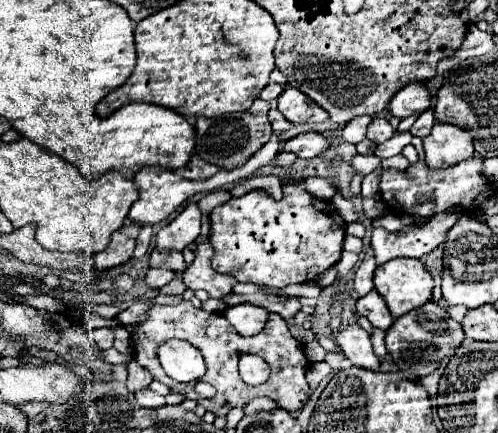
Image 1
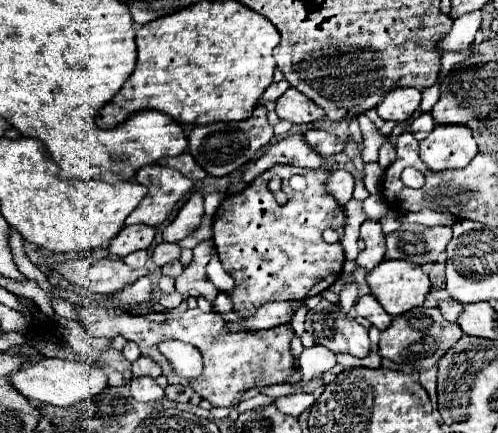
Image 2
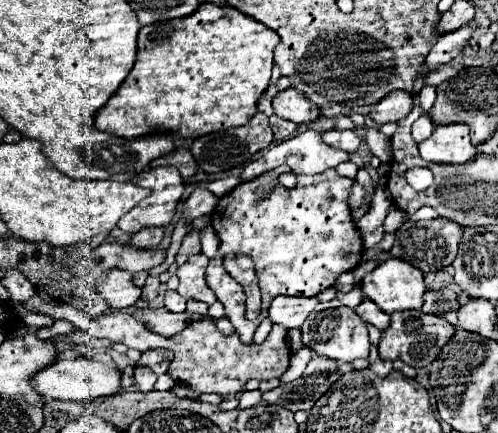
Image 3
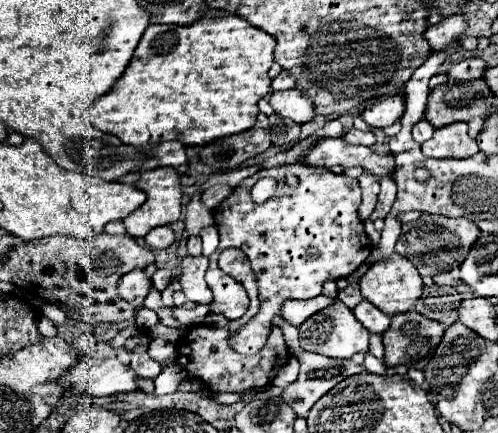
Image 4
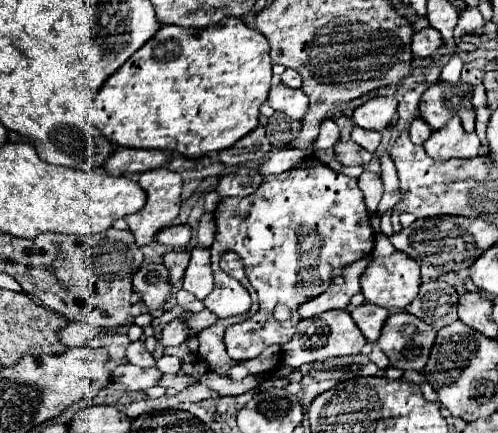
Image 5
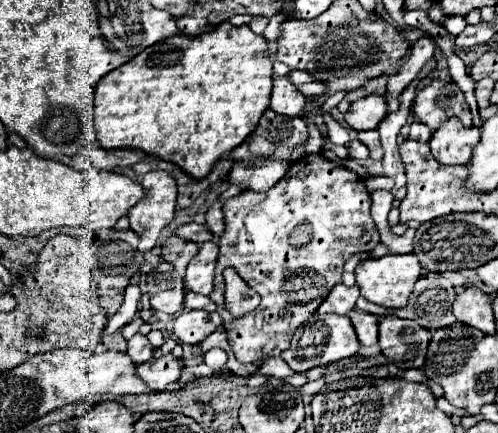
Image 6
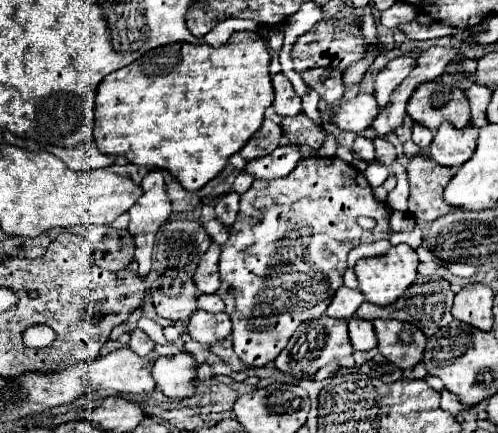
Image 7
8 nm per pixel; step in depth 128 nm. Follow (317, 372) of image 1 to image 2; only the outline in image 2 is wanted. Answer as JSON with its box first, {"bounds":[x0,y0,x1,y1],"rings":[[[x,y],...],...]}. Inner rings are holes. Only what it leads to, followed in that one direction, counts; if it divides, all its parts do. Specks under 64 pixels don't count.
{"bounds":[274,392,316,416],"rings":[[[298,392],[298,394],[290,394],[290,396],[282,396],[274,400],[274,406],[280,412],[292,414],[292,416],[300,416],[308,406],[312,406],[316,402],[316,394],[312,392]]]}

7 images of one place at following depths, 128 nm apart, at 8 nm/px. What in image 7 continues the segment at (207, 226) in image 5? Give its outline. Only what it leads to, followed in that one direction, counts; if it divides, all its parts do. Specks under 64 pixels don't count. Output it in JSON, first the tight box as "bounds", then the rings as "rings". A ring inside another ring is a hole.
{"bounds":[214,192,238,226],"rings":[[[236,192],[224,194],[214,206],[214,212],[216,212],[216,220],[220,220],[224,226],[232,226],[238,212],[238,194]]]}

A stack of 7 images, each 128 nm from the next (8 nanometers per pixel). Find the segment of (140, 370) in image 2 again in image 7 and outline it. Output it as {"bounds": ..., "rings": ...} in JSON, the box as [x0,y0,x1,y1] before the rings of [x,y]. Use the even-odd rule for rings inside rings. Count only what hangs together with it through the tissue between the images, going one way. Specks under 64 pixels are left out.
{"bounds":[186,310,232,344],"rings":[[[196,310],[186,326],[186,332],[200,344],[212,344],[216,340],[222,340],[230,334],[232,326],[228,320],[226,312],[218,312],[218,314],[210,314],[204,310]]]}

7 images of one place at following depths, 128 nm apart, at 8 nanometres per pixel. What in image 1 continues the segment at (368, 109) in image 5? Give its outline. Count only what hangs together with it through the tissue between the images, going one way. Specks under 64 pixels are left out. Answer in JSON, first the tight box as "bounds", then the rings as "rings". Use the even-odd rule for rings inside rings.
{"bounds":[388,82,432,120],"rings":[[[412,82],[412,84],[404,86],[400,92],[396,92],[396,96],[388,104],[388,110],[392,116],[402,120],[412,114],[420,114],[420,112],[428,110],[430,104],[432,104],[430,90],[420,82]]]}

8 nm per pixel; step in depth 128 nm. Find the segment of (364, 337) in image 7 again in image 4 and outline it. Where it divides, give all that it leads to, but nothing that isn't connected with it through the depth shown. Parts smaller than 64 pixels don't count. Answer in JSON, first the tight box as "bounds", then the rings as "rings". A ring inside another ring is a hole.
{"bounds":[354,300,390,332],"rings":[[[362,300],[354,310],[354,316],[362,322],[364,328],[368,328],[370,332],[384,332],[390,326],[390,316],[380,312],[374,304],[370,304],[368,300]]]}

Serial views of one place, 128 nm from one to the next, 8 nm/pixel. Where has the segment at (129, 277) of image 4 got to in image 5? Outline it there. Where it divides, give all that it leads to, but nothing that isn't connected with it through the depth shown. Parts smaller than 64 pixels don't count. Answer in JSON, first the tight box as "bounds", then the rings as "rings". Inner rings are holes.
{"bounds":[132,264,170,310],"rings":[[[146,264],[132,276],[132,290],[140,294],[142,302],[154,310],[160,308],[170,296],[168,272],[164,264]]]}

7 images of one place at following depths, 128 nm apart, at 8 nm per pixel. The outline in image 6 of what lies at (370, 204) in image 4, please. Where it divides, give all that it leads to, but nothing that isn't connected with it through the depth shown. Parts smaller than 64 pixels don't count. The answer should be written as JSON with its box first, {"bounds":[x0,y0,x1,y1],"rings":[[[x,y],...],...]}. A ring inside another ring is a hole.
{"bounds":[364,176,392,194],"rings":[[[370,176],[370,178],[364,178],[364,184],[366,184],[368,192],[372,194],[374,190],[390,190],[392,188],[392,178],[386,178],[386,176]]]}

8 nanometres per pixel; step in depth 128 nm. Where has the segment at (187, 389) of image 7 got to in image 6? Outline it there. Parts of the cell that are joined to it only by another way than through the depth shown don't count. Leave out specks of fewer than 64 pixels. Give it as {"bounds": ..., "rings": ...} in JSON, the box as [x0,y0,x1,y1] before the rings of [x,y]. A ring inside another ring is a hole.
{"bounds":[136,354,180,392],"rings":[[[168,354],[136,366],[136,376],[154,392],[166,390],[168,384],[180,378],[180,362]]]}

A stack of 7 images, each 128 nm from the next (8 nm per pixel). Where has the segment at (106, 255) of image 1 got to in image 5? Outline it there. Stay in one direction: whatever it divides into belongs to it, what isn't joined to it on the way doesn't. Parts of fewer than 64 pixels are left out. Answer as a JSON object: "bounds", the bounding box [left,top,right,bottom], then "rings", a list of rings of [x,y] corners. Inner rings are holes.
{"bounds":[154,224,190,250],"rings":[[[184,224],[184,226],[168,226],[168,228],[162,228],[154,240],[158,244],[162,244],[164,248],[172,250],[172,248],[186,248],[188,242],[190,242],[190,226]]]}

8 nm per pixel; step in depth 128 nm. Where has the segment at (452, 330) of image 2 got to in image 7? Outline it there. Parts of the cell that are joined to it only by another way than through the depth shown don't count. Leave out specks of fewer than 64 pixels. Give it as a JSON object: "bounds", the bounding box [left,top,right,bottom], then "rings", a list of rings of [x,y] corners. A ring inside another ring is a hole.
{"bounds":[374,320,426,368],"rings":[[[374,320],[378,350],[398,368],[414,368],[424,354],[426,336],[410,322]]]}

